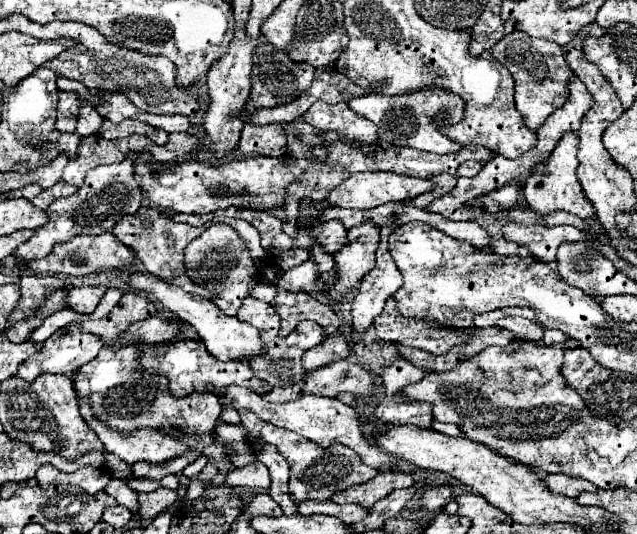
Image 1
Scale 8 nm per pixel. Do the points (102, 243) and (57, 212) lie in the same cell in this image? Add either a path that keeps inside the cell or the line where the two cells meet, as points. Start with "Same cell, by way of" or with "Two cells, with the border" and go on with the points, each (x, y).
Two cells, with the border (25, 264), (31, 260), (46, 258), (56, 243), (70, 240), (76, 235), (97, 235), (101, 232), (111, 232)

